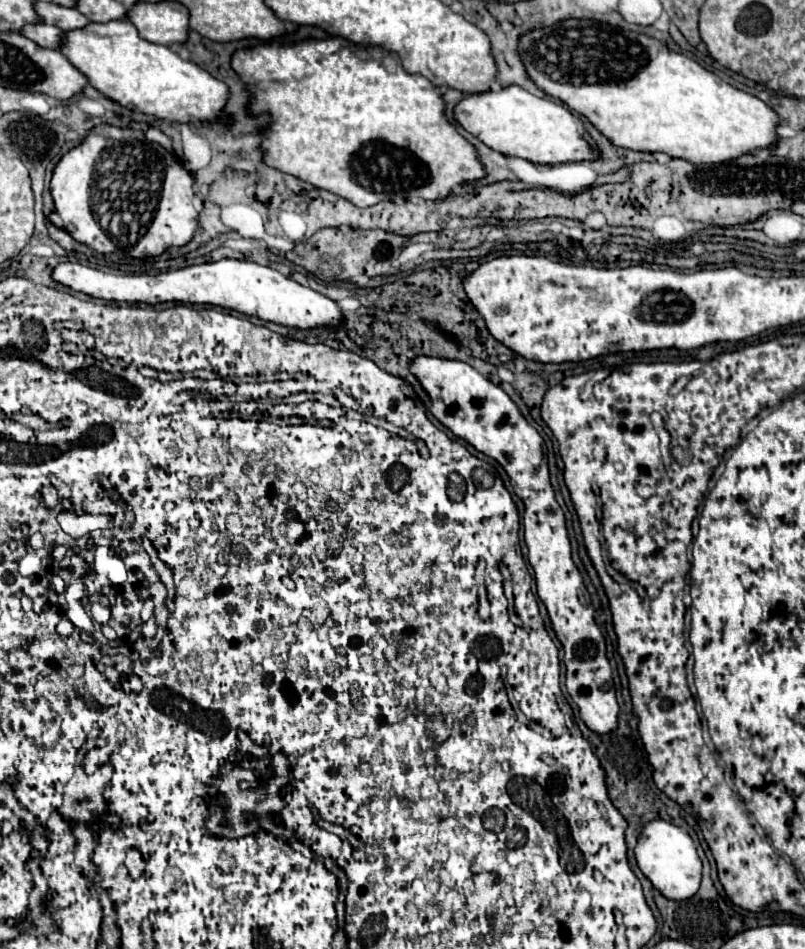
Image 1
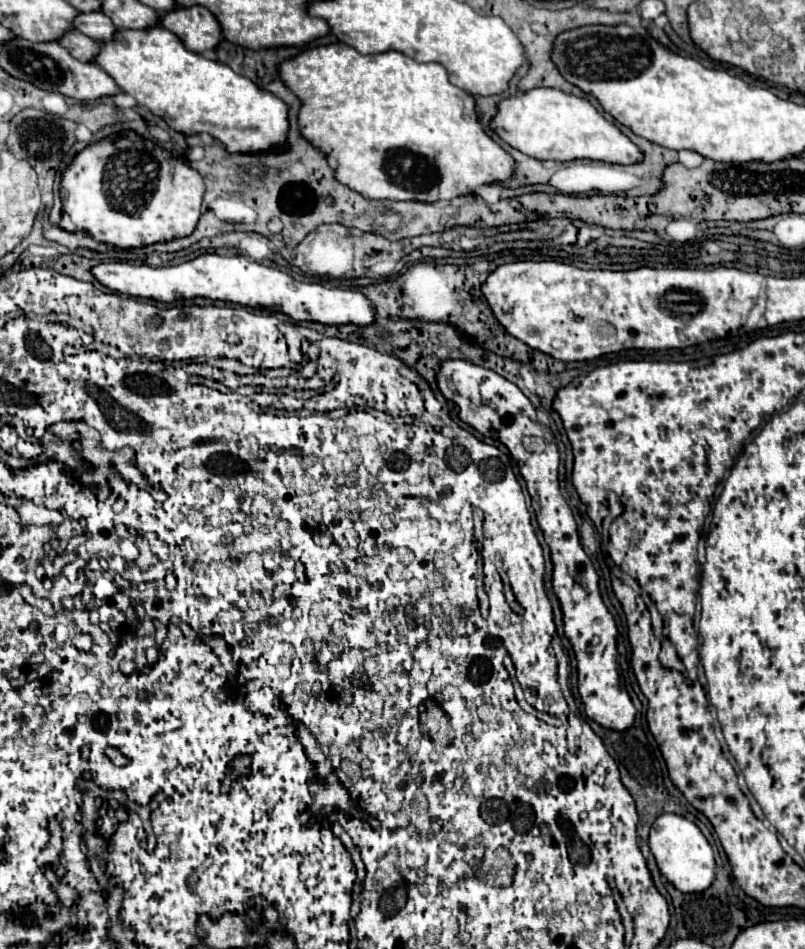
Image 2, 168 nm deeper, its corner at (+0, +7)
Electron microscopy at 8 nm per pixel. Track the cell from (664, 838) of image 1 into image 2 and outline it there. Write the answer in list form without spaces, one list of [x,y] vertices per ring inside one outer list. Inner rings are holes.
[[[661,814],[649,832],[649,848],[659,866],[659,872],[671,882],[679,892],[703,892],[711,886],[715,878],[713,850],[701,830],[687,818],[677,814]]]

